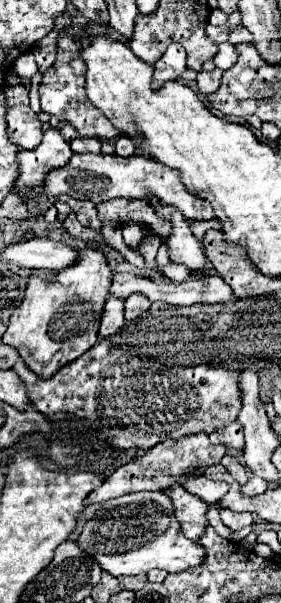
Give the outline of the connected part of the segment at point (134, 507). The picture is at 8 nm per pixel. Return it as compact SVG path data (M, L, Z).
M131 494L103 502L103 508L95 514L95 518L87 520L77 542L101 564L103 570L113 576L147 574L153 568L183 572L197 568L205 560L205 548L185 538L181 526L177 526L175 512L165 514L155 502L131 502Z

